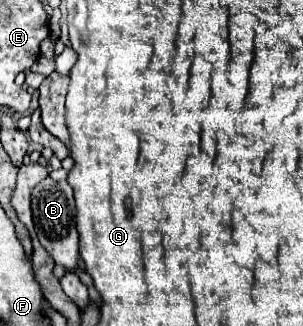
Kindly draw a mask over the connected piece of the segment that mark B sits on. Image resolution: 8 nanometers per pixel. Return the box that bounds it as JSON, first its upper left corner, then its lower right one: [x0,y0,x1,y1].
[31,176,79,270]

